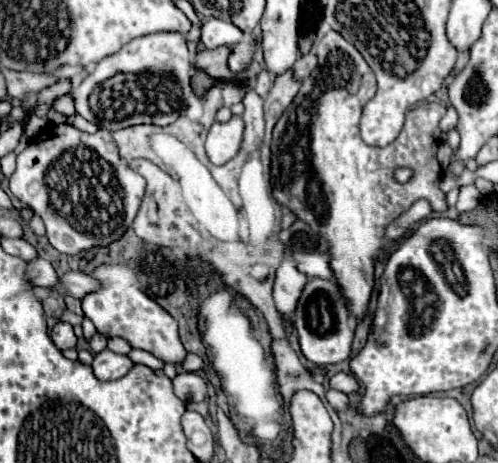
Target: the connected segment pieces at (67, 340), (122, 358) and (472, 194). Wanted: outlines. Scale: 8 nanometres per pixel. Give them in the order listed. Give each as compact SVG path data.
M58 321L54 327L52 327L52 341L54 341L54 345L58 347L58 349L70 349L70 347L74 347L76 345L76 335L74 335L74 331L72 331L72 325L70 323L62 323L62 321Z
M104 349L102 353L96 353L94 361L92 361L94 375L100 381L120 379L122 375L126 375L126 371L130 371L130 367L132 367L132 361L126 355L112 353L110 349Z
M460 187L460 195L458 195L458 201L456 201L458 213L476 209L480 199L482 199L482 195L480 195L480 191L476 187Z

